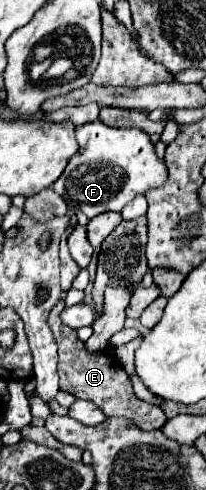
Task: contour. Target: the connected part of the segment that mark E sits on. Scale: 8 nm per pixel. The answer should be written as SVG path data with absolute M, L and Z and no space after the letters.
M60 301L52 313L50 313L50 329L58 341L58 371L60 371L60 389L72 393L76 399L92 401L96 403L106 417L126 417L130 421L136 423L136 427L142 427L142 431L154 431L154 429L162 429L162 425L166 423L166 415L160 407L154 407L146 401L140 401L134 393L132 393L132 381L128 377L128 373L124 371L124 367L120 365L120 361L108 353L108 351L98 351L98 353L88 353L86 343L78 339L76 329L64 325L60 321L60 311L64 309L64 301Z

